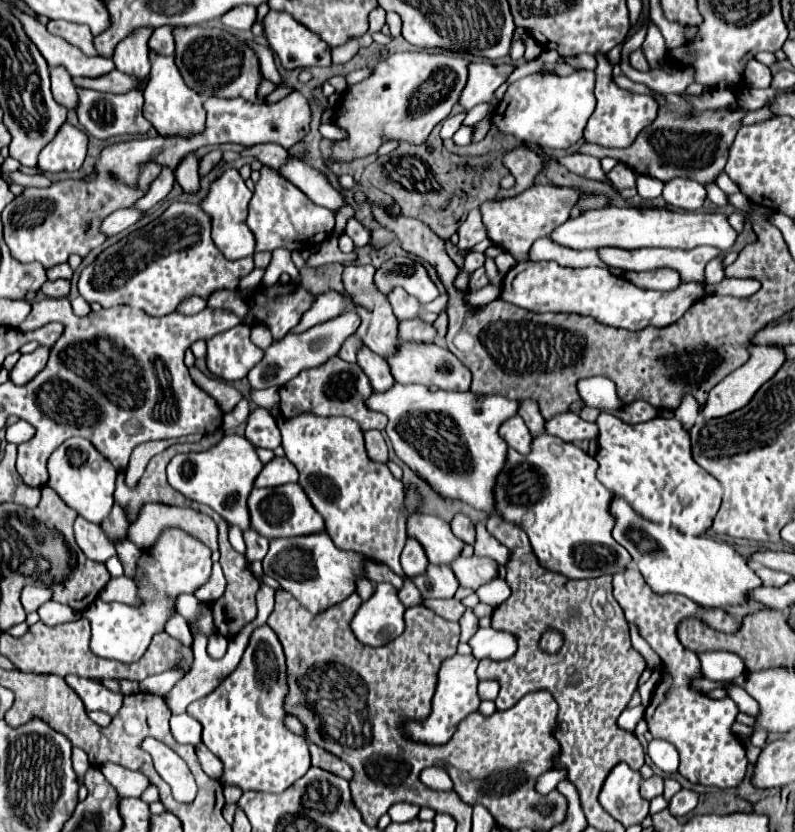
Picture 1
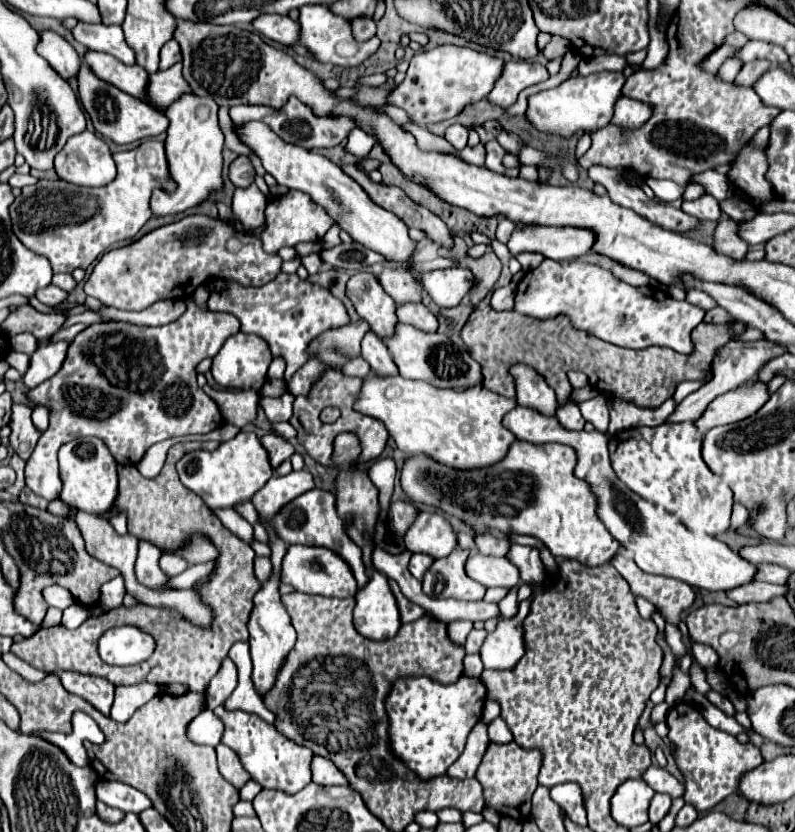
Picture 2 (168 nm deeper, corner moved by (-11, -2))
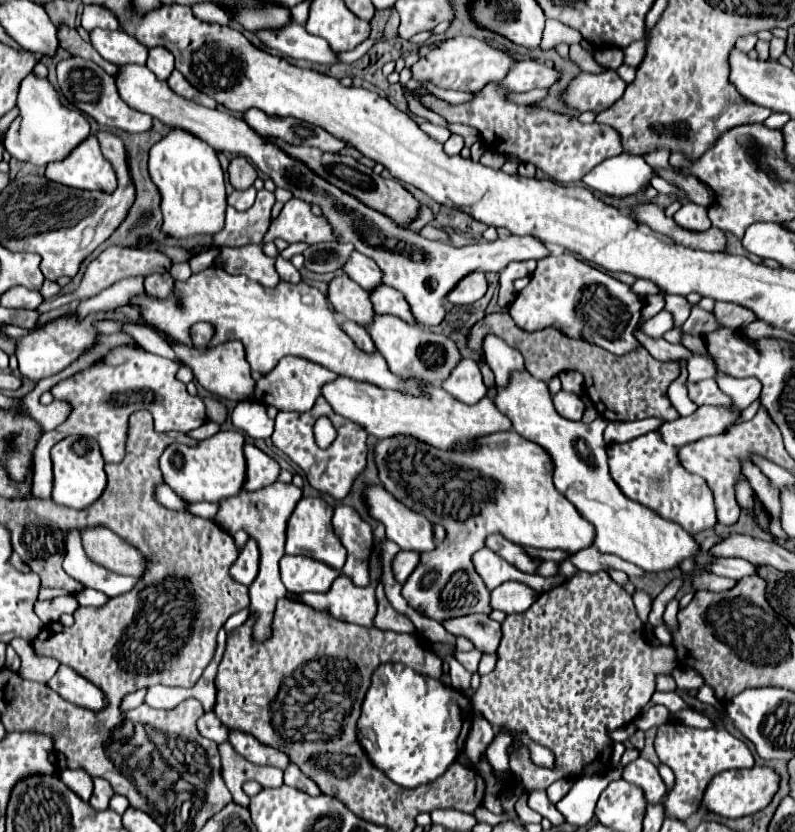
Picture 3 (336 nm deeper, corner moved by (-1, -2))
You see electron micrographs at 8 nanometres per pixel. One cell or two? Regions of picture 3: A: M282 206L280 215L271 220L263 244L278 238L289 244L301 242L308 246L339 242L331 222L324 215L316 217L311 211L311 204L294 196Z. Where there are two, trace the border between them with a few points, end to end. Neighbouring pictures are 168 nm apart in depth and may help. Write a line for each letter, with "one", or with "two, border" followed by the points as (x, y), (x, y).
A: one

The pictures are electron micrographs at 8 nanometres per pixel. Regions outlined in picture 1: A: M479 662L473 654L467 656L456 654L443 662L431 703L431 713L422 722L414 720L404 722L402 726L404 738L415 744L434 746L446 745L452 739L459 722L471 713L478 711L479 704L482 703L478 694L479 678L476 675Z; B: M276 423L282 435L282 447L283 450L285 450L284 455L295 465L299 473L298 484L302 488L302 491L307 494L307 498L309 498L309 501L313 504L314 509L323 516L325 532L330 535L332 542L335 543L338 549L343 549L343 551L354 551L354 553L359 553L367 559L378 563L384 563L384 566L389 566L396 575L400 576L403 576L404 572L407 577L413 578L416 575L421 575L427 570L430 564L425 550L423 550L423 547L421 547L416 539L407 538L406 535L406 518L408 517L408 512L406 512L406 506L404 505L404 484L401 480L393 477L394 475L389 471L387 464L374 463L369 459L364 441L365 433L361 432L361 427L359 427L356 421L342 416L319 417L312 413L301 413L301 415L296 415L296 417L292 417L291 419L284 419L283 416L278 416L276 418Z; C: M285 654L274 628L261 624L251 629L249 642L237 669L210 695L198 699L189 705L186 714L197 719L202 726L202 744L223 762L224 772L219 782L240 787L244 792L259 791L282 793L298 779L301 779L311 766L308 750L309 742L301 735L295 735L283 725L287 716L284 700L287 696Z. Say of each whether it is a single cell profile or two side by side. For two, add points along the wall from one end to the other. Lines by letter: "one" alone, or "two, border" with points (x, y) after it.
A: one
B: two, border (408, 538), (399, 555), (400, 567), (404, 571)
C: one

